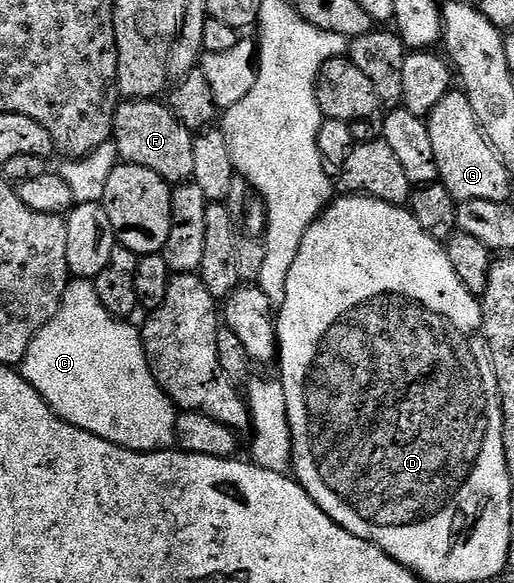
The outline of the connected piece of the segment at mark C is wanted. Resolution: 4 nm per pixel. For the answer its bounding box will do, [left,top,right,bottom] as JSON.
[18,280,178,453]

